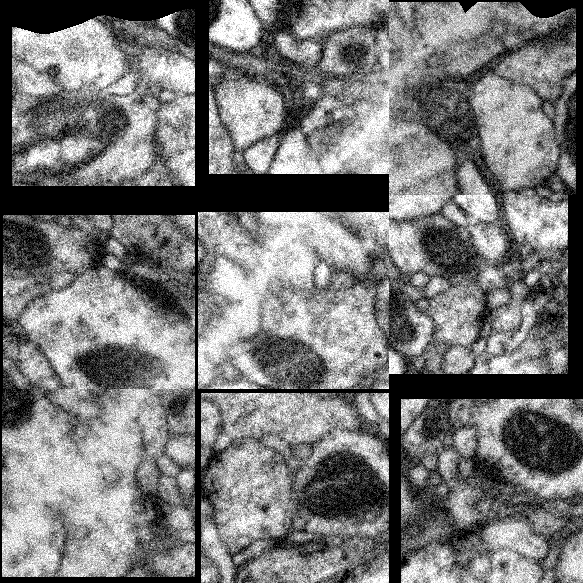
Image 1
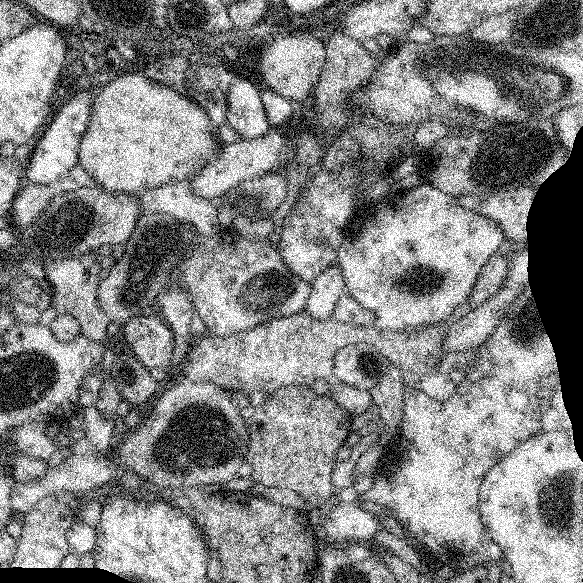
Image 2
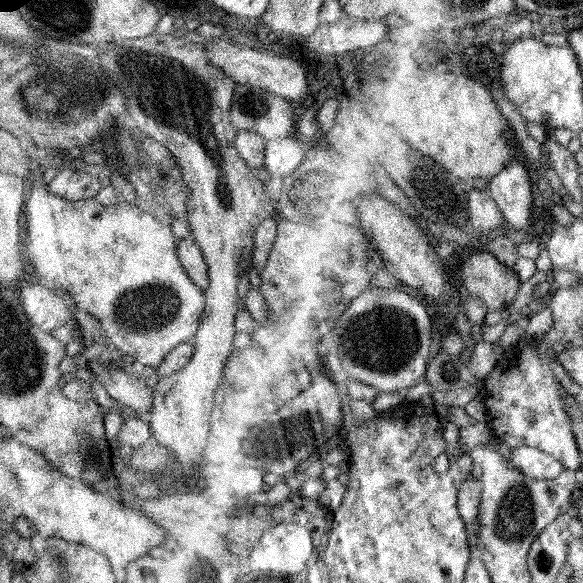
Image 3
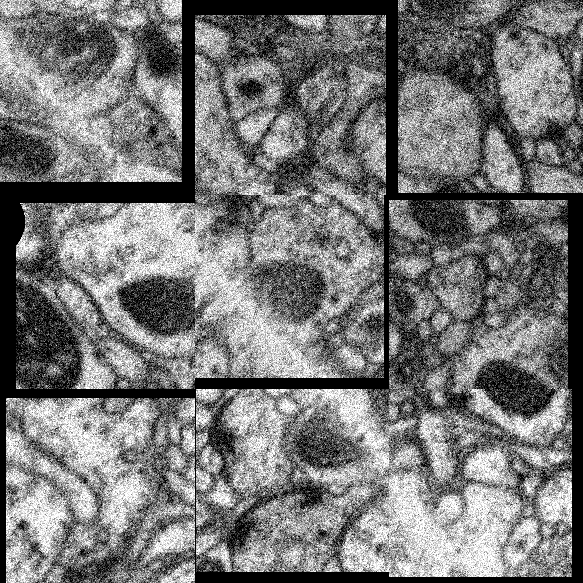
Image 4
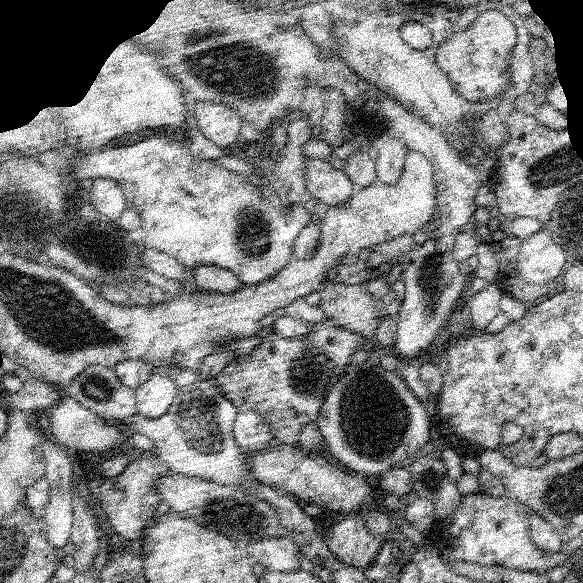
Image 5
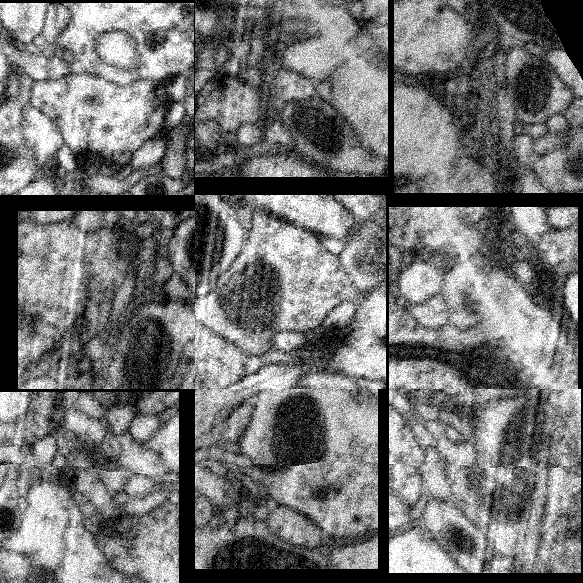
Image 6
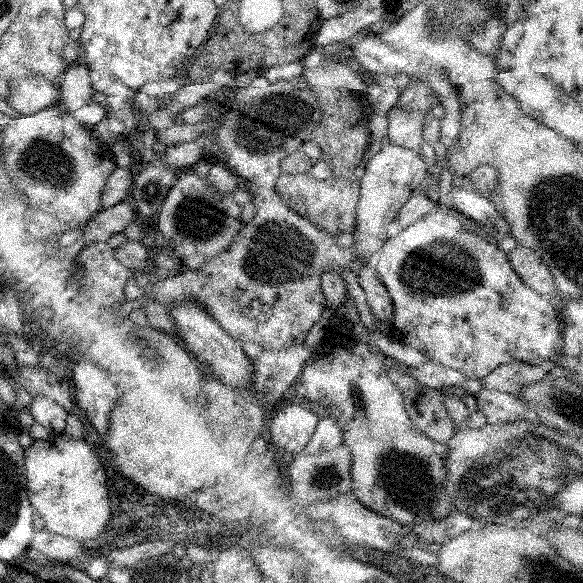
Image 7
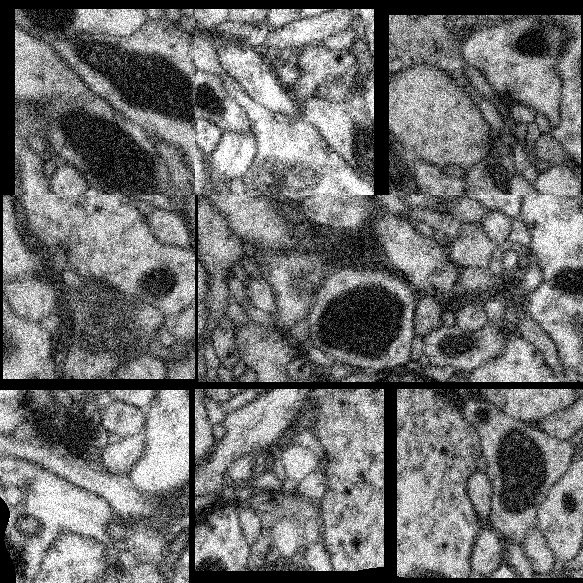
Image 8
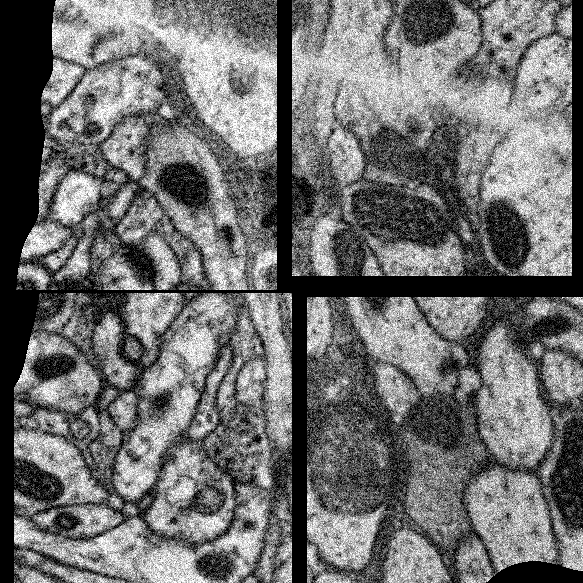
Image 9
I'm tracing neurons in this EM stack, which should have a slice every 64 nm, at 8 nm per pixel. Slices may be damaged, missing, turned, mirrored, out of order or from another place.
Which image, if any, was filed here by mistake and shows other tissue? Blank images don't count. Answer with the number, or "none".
9

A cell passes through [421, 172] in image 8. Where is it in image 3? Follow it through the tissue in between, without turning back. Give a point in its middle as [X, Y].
[484, 214]

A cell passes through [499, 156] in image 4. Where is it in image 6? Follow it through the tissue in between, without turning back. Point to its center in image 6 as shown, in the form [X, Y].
[314, 58]

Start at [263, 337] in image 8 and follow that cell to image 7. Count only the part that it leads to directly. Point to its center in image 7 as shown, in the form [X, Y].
[329, 204]

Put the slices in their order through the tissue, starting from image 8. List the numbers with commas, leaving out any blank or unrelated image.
8, 5, 3, 6, 7, 4, 1, 2

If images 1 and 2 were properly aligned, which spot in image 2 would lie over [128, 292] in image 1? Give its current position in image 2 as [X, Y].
[402, 208]

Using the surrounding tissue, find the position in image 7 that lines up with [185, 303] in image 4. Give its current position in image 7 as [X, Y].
[424, 273]

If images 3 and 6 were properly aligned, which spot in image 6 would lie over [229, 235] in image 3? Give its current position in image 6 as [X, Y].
[353, 348]

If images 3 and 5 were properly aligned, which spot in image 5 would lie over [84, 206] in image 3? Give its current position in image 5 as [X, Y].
[132, 199]

